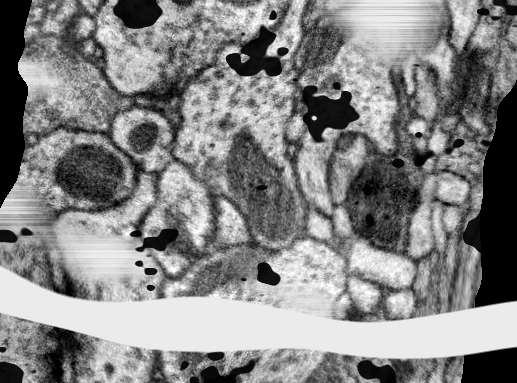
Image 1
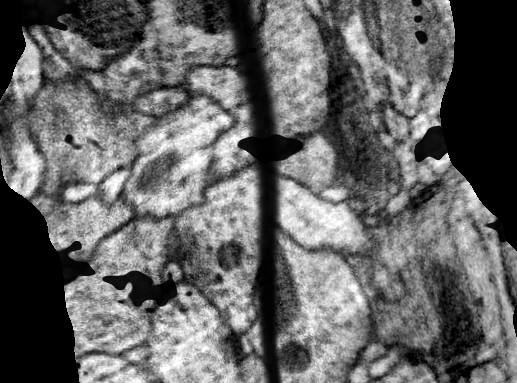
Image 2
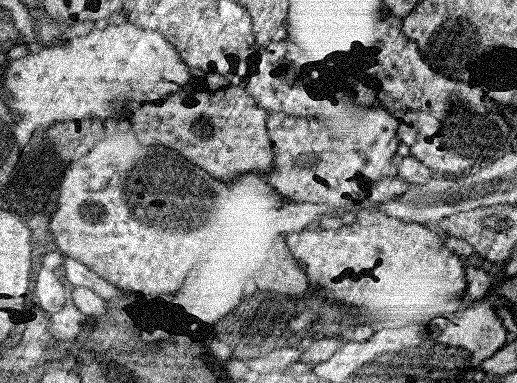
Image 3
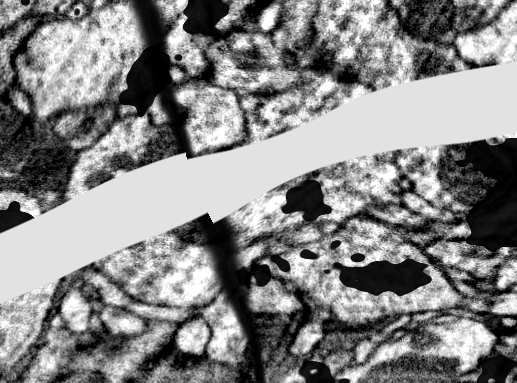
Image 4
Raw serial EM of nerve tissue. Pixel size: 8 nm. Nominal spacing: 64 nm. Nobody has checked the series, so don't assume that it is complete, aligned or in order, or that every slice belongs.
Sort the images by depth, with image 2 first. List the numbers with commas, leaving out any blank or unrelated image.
2, 3, 4, 1

